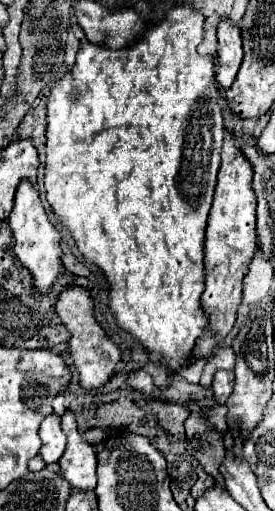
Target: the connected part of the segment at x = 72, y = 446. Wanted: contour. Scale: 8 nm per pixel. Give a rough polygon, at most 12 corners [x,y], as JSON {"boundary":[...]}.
{"boundary":[[68,410],[60,476],[76,490],[96,488],[96,452]]}

